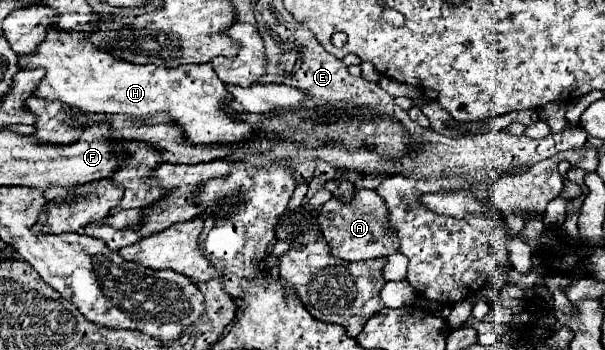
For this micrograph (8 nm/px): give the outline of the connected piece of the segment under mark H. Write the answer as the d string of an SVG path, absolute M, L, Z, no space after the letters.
M48 30L44 44L40 44L38 52L32 56L20 56L20 68L44 68L46 76L36 88L36 96L44 100L60 100L72 108L82 112L98 112L98 114L126 114L132 118L144 118L156 112L168 112L174 122L186 132L188 140L194 144L240 144L248 140L248 124L240 124L240 120L232 120L234 112L224 108L224 100L228 100L228 92L224 82L216 76L210 64L186 64L178 68L164 66L136 66L124 60L116 60L112 54L96 48L86 36L78 32L64 30Z

